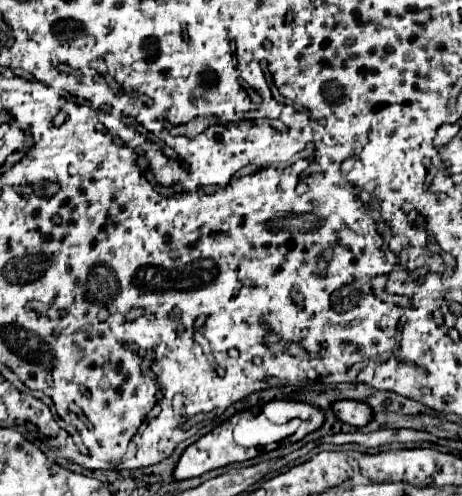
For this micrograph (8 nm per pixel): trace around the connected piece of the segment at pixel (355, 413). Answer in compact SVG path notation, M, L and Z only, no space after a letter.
M338 400L336 404L332 404L332 412L338 416L340 422L356 428L366 426L372 418L370 408L364 402L356 402L356 400Z

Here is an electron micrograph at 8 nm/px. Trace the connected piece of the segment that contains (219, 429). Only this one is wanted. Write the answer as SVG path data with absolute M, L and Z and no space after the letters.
M234 414L230 420L222 422L212 432L208 432L206 436L202 436L194 444L190 444L182 452L178 464L172 472L172 478L174 480L188 480L194 476L202 476L208 470L258 456L256 448L244 448L234 442L232 428L238 422L238 418L240 416Z

